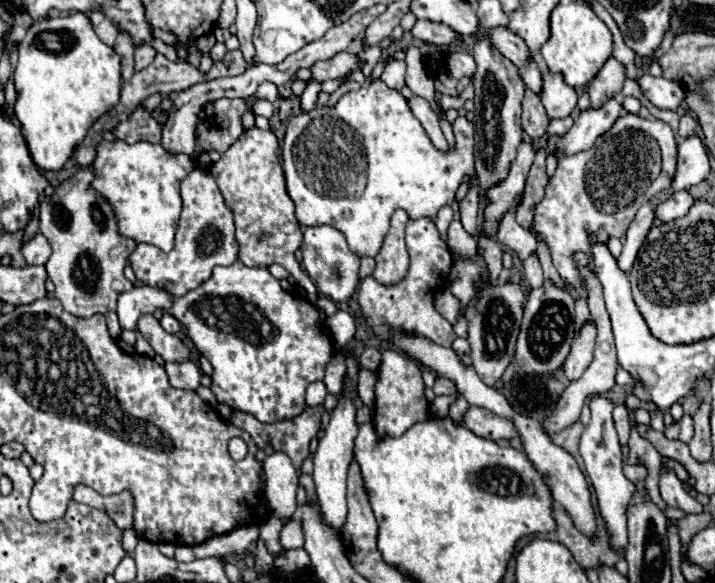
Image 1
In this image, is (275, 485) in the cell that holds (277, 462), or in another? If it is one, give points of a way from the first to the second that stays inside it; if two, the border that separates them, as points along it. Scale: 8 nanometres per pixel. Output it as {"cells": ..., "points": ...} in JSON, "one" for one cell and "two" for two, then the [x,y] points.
{"cells":"one","points":[[276,474]]}

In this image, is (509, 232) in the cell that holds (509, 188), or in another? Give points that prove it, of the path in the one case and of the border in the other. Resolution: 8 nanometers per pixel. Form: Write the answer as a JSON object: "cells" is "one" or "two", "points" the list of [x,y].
{"cells":"two","points":[[494,237],[498,232],[498,227],[504,213],[512,207],[516,195],[523,194]]}

